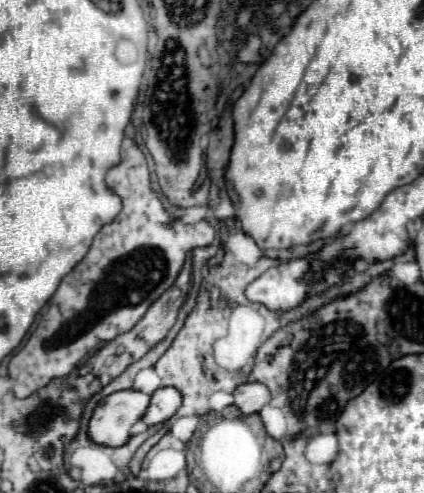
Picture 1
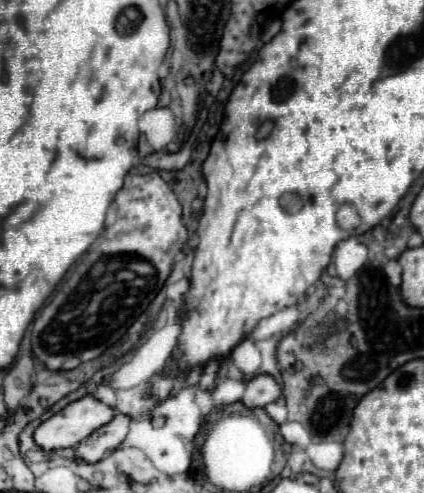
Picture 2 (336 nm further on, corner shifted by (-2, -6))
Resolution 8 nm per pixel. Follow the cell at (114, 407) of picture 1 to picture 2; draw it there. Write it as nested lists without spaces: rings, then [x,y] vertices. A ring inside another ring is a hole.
[[[83,396],[41,422],[33,432],[33,440],[45,452],[75,448],[79,440],[85,440],[95,428],[105,426],[111,418],[113,410],[109,406],[93,396]]]

